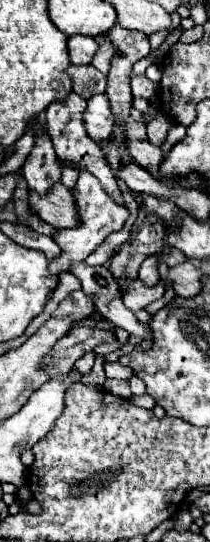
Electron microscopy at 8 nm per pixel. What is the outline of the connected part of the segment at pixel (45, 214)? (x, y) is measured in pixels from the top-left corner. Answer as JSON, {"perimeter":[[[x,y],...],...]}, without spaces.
{"perimeter":[[[61,182],[51,186],[51,190],[45,196],[29,192],[29,206],[41,220],[59,230],[79,226],[79,212],[75,198],[71,190],[67,190]]]}

